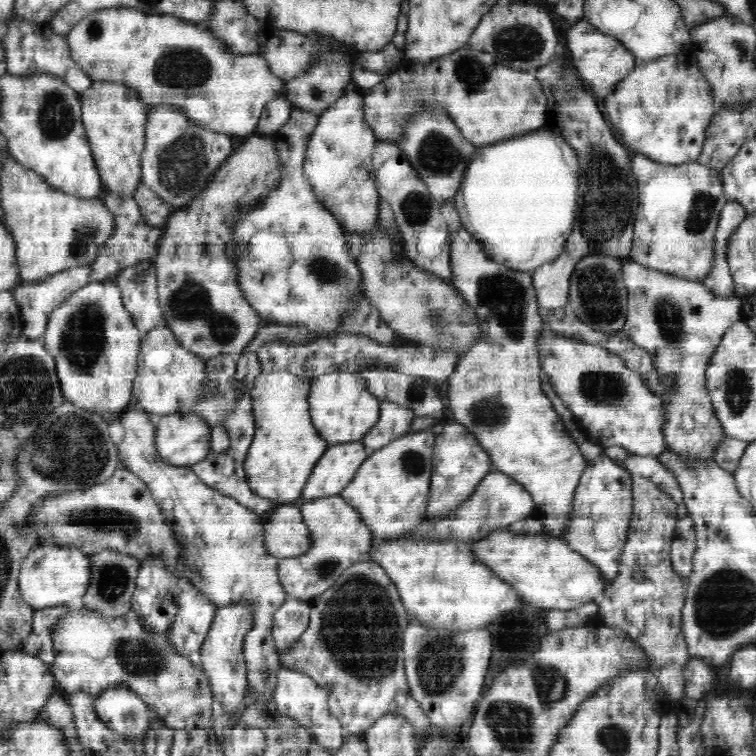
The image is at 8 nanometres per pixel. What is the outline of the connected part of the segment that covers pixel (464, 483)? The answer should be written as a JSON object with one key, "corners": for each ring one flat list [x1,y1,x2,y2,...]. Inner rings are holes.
{"corners":[[456,421,446,423,443,431,435,438,429,501,425,514,427,519,440,520,440,516,454,512,464,500,470,498,480,480,492,472,490,466,490,454,463,424]]}

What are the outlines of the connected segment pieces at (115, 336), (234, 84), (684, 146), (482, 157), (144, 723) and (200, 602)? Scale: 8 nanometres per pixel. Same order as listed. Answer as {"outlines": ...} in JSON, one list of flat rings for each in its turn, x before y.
{"outlines":[[[115,277,83,287,51,312,42,336,44,347,54,357,64,400,84,411,103,414,102,408,112,416,120,415,132,398,143,336,124,308]],[[130,7,103,8,79,20,66,37,70,56,80,63,80,69,92,82,124,83,138,90,138,99,145,105,178,107,190,120,210,131,239,136,255,134,265,104,286,95,285,81,270,70,263,56,238,56,229,52,223,41,218,40,209,29,200,29,196,24,172,15,148,15]],[[689,50,651,59,645,65,637,65,616,84,614,92,604,98,604,108,610,122,620,132,620,140,629,150,664,165,698,162,708,125,717,111,708,80,704,78,700,64]],[[546,128,542,130,542,134,536,130,506,142,475,147,475,155,462,179,460,190,452,200,463,228,482,242,484,252,497,263,522,272,532,272,556,260,564,252,571,230,575,227,579,182,570,166,564,162,564,154,556,144,556,136,546,132]],[[111,686,98,695,95,710,101,721,124,735,129,744,143,745,143,733,152,723,152,710,128,687]],[[182,582,181,587,178,610,166,633,176,653,188,657,202,647,217,610,216,605,190,582]]]}

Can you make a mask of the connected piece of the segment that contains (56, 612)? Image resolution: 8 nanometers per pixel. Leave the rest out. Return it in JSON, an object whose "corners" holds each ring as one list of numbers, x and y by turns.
{"corners":[[56,605,33,611,32,632,23,650,51,666,54,664,54,634,56,623,69,611,68,605]]}

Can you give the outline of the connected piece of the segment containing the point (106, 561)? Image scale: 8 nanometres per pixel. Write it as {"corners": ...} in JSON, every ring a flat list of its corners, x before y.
{"corners":[[104,550,88,555,90,559,90,582,83,596,83,606,98,611,105,617,120,617,132,612,132,596,140,563,132,556,117,550]]}

